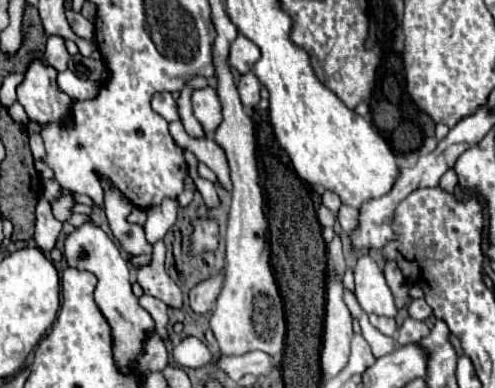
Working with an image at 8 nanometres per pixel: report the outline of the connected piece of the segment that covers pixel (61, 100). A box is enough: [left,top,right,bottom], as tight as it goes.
[18,60,72,126]

